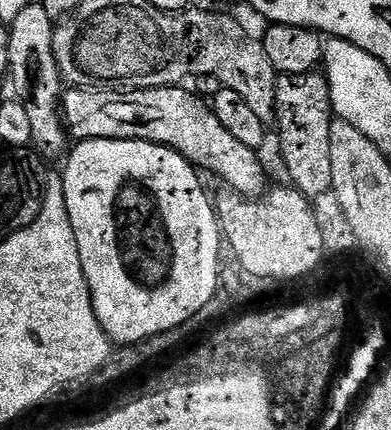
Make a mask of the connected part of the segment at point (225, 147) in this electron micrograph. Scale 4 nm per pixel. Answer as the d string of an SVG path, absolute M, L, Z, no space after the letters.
M95 86L85 88L68 87L61 101L61 115L72 141L81 140L140 140L153 142L172 148L177 154L194 164L204 173L212 172L224 180L226 187L240 196L255 198L268 187L263 164L258 160L256 149L237 142L217 118L214 107L206 99L200 98L190 87L172 86L169 88L132 88L130 90L100 90Z

